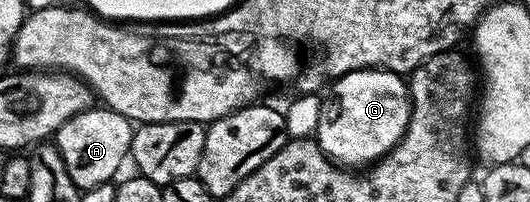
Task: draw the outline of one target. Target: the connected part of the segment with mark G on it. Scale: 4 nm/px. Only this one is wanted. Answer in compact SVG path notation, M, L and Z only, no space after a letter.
M360 69L336 78L332 85L328 90L329 98L324 98L321 107L316 143L330 161L342 167L368 167L391 152L405 134L409 122L409 87L406 78L389 69Z

